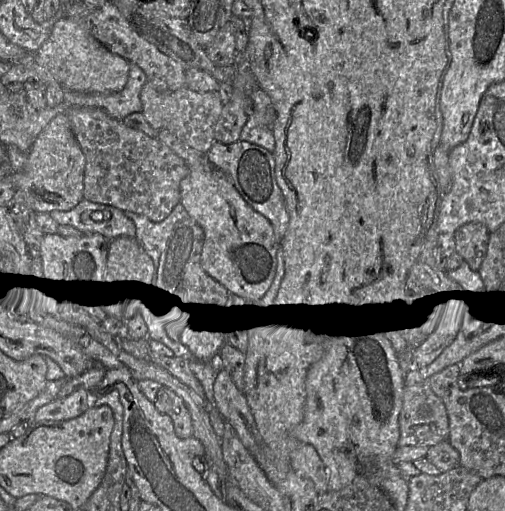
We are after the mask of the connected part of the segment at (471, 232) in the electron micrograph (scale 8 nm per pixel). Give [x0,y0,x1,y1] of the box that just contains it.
[454,222,489,270]

